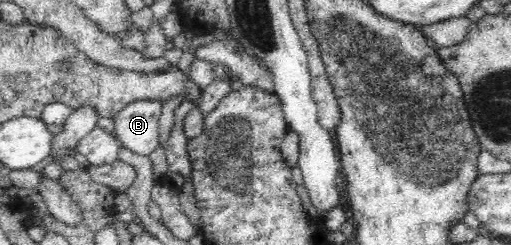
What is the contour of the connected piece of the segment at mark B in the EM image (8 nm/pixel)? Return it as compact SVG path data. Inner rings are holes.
M137 100L114 115L116 137L123 147L139 155L151 155L159 147L161 109L163 102L159 100Z

